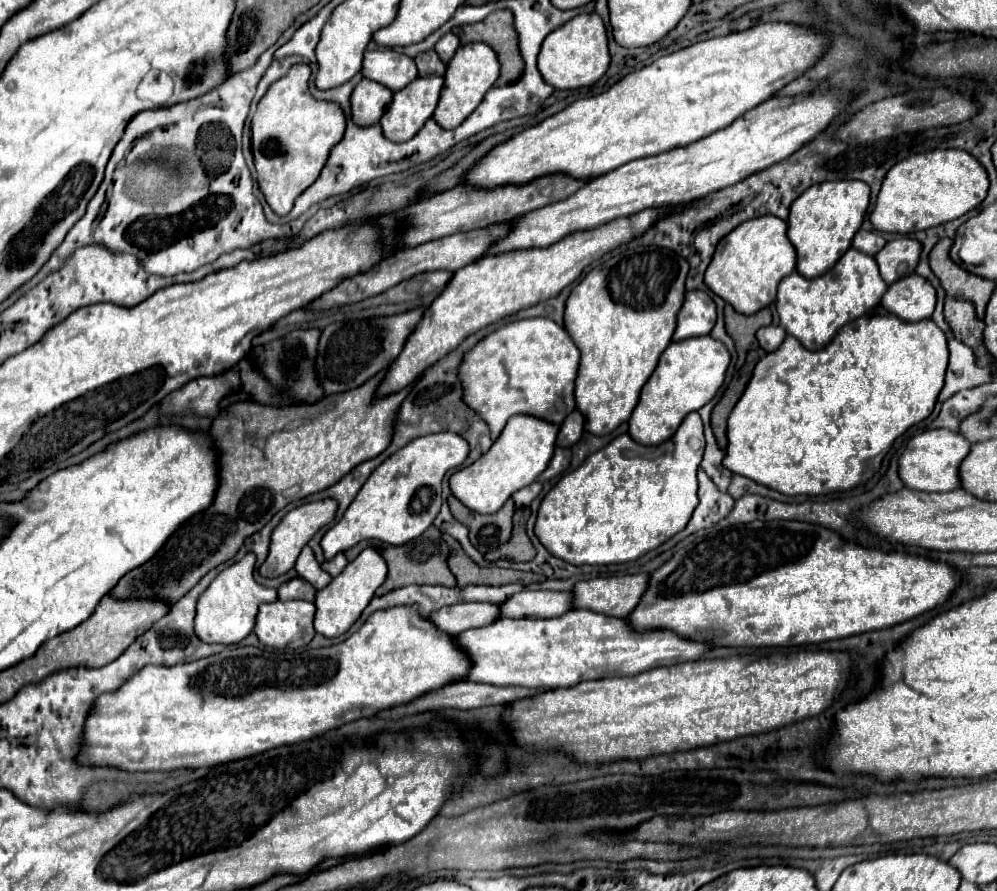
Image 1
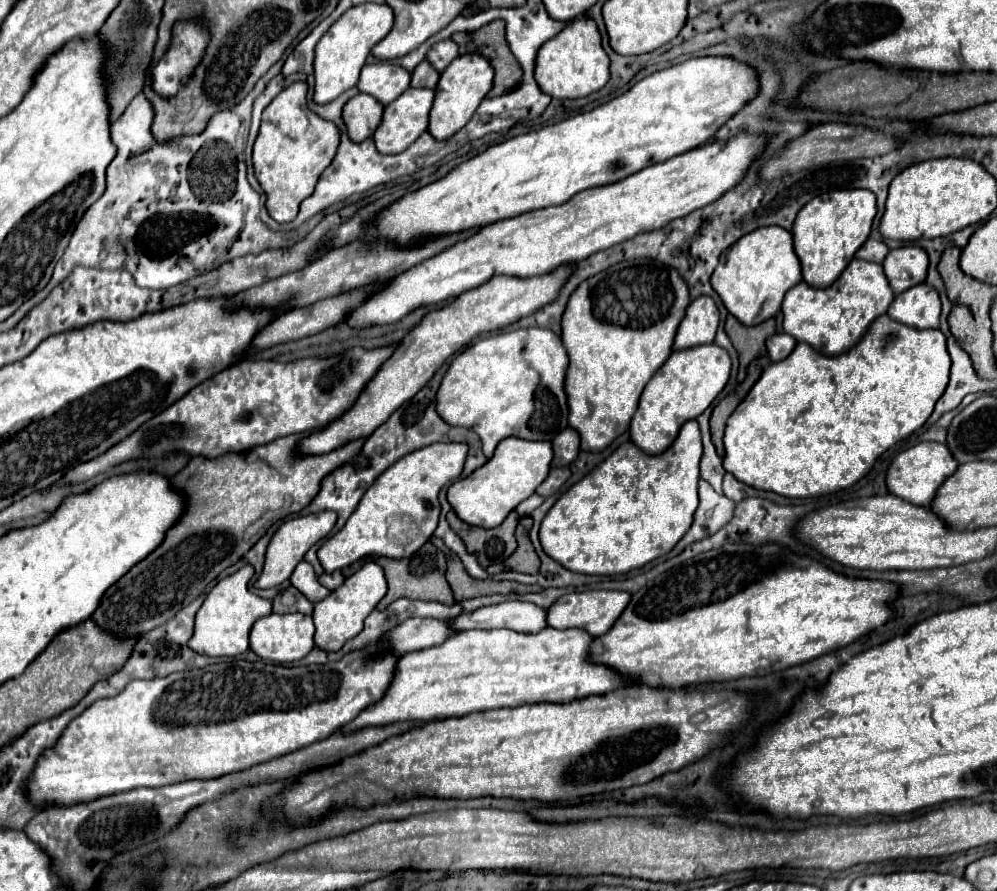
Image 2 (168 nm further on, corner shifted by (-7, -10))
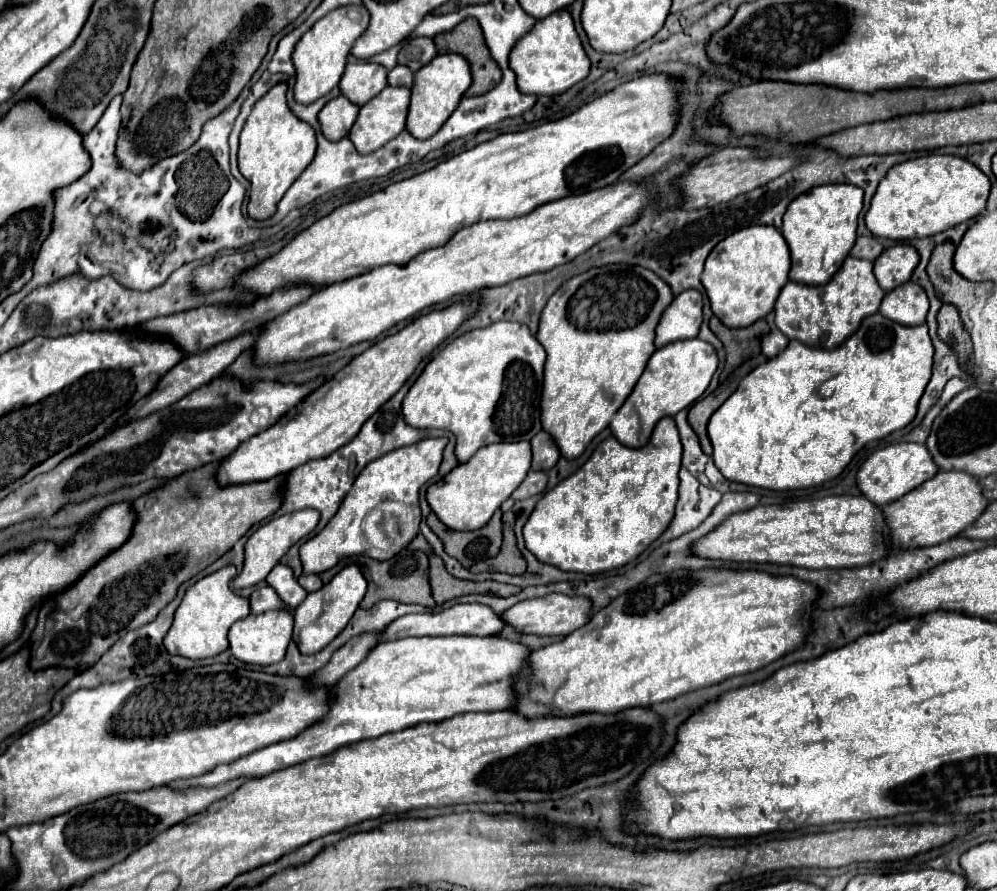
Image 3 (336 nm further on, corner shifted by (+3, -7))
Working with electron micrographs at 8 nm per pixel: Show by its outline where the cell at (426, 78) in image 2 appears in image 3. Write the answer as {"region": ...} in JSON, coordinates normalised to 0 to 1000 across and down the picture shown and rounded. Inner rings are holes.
{"region":[[[396,74],[390,83],[388,83],[388,92],[390,97],[406,97],[412,99],[414,97],[414,81],[406,74]]]}

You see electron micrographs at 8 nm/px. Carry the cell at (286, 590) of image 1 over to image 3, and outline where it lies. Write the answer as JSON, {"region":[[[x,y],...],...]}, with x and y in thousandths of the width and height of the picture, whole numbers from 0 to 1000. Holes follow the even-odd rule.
{"region":[[[262,658],[254,662],[254,667],[250,669],[250,680],[252,680],[252,689],[262,689],[262,687],[284,682],[284,678],[278,673],[278,667],[270,658]]]}

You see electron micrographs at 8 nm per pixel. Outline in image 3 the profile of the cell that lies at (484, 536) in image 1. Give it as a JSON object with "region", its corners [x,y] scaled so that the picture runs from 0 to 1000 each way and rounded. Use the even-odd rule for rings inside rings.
{"region":[[[503,572],[494,577],[494,581],[480,595],[474,597],[454,597],[432,575],[428,579],[430,593],[442,604],[446,620],[458,626],[466,637],[480,629],[488,629],[498,624],[503,613]]]}

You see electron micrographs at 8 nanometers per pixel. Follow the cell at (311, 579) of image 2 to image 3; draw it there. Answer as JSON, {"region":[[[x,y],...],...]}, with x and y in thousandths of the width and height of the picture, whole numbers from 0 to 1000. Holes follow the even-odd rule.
{"region":[[[278,633],[266,649],[266,653],[278,664],[278,669],[282,671],[284,678],[288,678],[290,682],[296,682],[304,676],[304,671],[308,669],[308,664],[298,655],[298,651],[294,649],[294,642],[290,635]]]}

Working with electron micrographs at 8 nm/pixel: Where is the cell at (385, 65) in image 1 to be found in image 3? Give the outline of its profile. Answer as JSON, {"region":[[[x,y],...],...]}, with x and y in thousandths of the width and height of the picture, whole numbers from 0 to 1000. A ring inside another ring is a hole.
{"region":[[[374,70],[348,72],[340,92],[342,105],[358,119],[368,117],[386,97],[388,97],[388,79]]]}

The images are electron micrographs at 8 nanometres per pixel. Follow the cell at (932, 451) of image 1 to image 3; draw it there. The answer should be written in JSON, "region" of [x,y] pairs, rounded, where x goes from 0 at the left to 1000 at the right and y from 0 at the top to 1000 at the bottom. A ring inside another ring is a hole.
{"region":[[[906,496],[876,507],[860,530],[860,548],[870,561],[874,561],[880,568],[886,568],[908,557],[912,550],[920,548],[938,532],[940,532],[940,523],[936,523],[936,514],[932,505],[926,498]]]}

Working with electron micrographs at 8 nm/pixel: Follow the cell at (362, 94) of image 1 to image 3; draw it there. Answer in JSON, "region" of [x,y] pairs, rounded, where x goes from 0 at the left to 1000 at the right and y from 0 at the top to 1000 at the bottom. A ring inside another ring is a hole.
{"region":[[[338,108],[338,110],[330,112],[318,130],[324,153],[334,159],[346,155],[358,132],[358,128],[360,128],[360,119],[352,117],[346,108]]]}

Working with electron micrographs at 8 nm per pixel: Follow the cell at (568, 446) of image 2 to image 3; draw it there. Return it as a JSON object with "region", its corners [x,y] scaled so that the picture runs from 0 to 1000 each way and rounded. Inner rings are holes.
{"region":[[[549,485],[537,487],[537,492],[533,494],[533,505],[535,505],[535,519],[533,519],[533,527],[553,527],[559,516],[561,516],[561,505],[555,496],[555,492]]]}

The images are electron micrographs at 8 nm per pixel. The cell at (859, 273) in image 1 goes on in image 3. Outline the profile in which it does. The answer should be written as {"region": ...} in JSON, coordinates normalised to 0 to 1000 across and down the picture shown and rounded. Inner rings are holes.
{"region":[[[850,287],[840,308],[827,321],[809,321],[789,316],[777,341],[777,364],[793,382],[803,382],[813,391],[836,393],[856,375],[864,359],[878,352],[884,343],[888,325],[876,310],[876,296]]]}

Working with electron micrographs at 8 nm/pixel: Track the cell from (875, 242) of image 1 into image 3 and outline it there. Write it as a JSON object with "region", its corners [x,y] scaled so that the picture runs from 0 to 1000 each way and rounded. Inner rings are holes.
{"region":[[[864,265],[860,267],[858,276],[854,278],[854,287],[856,290],[868,290],[868,292],[878,292],[882,285],[886,283],[886,276],[880,272],[880,267],[876,265]]]}

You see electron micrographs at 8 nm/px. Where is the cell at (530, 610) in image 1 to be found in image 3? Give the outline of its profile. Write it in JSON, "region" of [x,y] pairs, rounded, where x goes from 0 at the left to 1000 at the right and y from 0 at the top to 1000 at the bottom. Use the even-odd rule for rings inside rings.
{"region":[[[456,678],[444,687],[430,687],[430,689],[408,689],[382,707],[382,721],[386,718],[400,718],[410,714],[494,714],[498,712],[507,698],[501,694],[498,687],[490,685],[490,680],[482,678]]]}

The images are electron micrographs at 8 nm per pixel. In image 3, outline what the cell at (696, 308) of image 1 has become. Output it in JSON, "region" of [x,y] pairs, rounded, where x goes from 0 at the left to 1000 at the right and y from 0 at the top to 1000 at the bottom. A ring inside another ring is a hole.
{"region":[[[687,325],[675,334],[675,339],[665,350],[657,370],[657,391],[671,384],[697,379],[705,359],[703,330],[699,325]]]}

